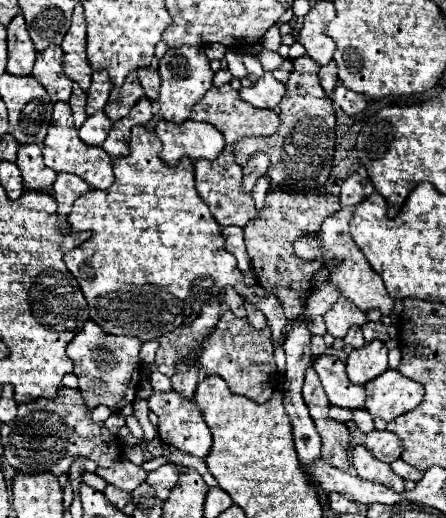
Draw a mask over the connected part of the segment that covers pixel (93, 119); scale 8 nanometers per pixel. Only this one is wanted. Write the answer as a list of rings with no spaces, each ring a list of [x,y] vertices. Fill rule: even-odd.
[[[104,110],[92,114],[86,118],[86,122],[80,128],[80,138],[88,144],[88,146],[102,146],[110,128],[112,128],[112,120],[108,118],[108,114]]]

